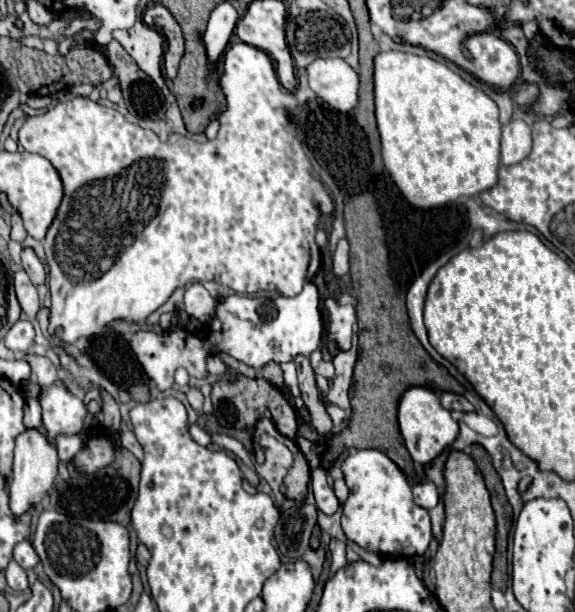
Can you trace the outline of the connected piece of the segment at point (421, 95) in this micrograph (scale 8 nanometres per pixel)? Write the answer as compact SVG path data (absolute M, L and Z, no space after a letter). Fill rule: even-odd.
M386 51L374 57L374 95L376 95L376 122L380 137L382 137L382 159L386 165L388 175L406 197L406 201L414 207L428 209L428 207L442 207L456 201L458 197L472 197L478 195L498 183L498 165L500 165L500 121L498 121L498 107L496 103L484 95L474 85L466 83L460 75L450 71L444 63L430 59L426 53L405 53L402 51Z

